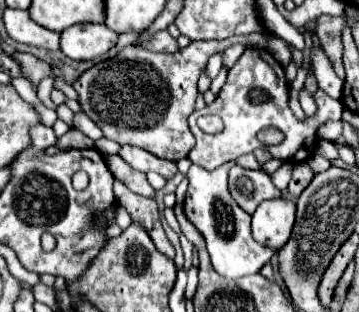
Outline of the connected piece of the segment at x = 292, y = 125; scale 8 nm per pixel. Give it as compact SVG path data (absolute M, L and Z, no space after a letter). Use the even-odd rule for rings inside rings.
M245 49L239 61L229 69L227 81L223 89L217 93L215 101L207 105L205 109L195 110L188 119L189 128L193 131L197 145L191 149L189 159L205 169L217 169L219 165L227 161L235 161L245 153L255 151L257 147L263 147L263 143L257 141L257 133L265 127L277 127L283 131L285 141L281 141L275 147L267 147L267 151L283 161L299 163L313 155L315 151L315 139L317 139L317 127L325 121L339 121L343 113L343 104L340 100L329 97L327 93L318 89L314 94L317 105L317 115L309 117L307 121L297 121L287 105L289 101L289 85L283 73L283 67L275 61L275 57L267 49ZM203 115L219 115L223 119L223 131L217 135L207 135L199 129L197 119Z

